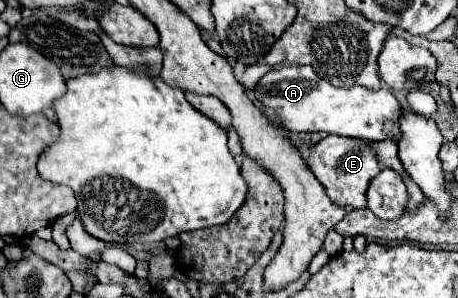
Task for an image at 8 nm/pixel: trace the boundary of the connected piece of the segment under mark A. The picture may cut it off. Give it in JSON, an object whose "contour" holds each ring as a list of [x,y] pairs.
{"contour":[[[283,66],[265,74],[253,90],[253,96],[265,108],[275,110],[279,120],[291,132],[325,132],[349,138],[363,138],[369,142],[401,140],[399,120],[403,108],[389,88],[337,88],[319,78],[311,66]]]}

